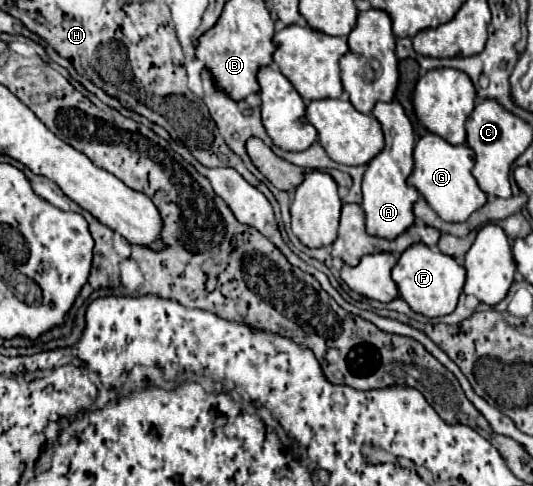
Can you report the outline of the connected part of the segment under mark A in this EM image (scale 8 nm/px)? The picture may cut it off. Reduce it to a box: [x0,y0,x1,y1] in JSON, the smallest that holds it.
[362,101,420,239]

